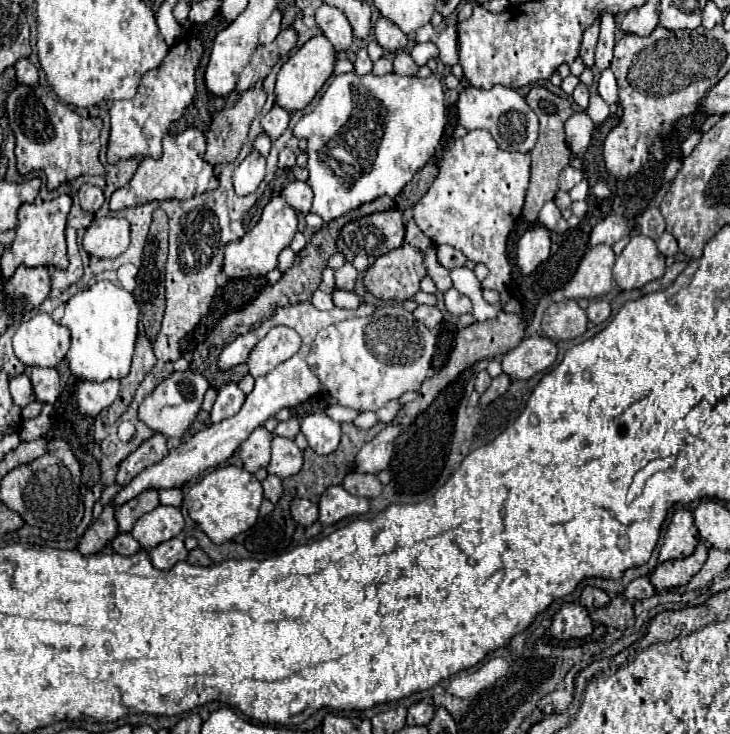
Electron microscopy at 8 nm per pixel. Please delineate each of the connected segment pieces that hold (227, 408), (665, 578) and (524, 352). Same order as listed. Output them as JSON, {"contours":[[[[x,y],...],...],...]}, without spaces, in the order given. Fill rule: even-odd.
{"contours":[[[[226,384],[218,392],[218,398],[216,398],[214,408],[210,412],[210,420],[212,422],[220,422],[224,418],[234,416],[242,408],[244,400],[246,400],[246,394],[238,388],[238,384]]],[[[700,540],[694,554],[690,554],[688,558],[682,560],[672,560],[672,562],[662,562],[658,564],[658,568],[650,574],[650,580],[656,588],[656,592],[662,592],[666,588],[676,588],[676,586],[684,586],[690,582],[690,578],[702,568],[702,564],[706,562],[708,556],[708,548],[706,544]]],[[[544,336],[524,338],[516,348],[504,354],[502,370],[510,380],[530,380],[554,364],[556,352],[556,344]]]]}

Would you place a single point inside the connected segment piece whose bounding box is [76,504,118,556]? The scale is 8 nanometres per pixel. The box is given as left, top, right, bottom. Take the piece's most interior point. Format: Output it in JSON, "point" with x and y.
{"point":[103,529]}

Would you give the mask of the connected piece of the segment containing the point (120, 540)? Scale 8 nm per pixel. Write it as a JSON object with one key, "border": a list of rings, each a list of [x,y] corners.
{"border":[[[118,534],[118,536],[110,542],[110,548],[112,548],[116,554],[122,554],[122,556],[134,556],[134,554],[140,550],[140,544],[138,544],[130,534]]]}

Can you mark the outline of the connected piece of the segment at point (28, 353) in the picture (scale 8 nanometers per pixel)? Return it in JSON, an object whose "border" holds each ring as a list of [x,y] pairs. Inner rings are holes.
{"border":[[[36,314],[28,322],[22,322],[14,334],[14,352],[26,366],[56,366],[70,348],[70,330],[52,320],[50,314]]]}

